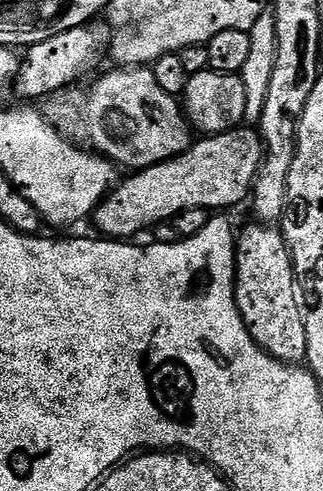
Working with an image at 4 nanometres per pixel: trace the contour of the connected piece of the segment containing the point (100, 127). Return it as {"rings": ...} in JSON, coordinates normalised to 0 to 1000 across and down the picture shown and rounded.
{"rings":[[[381,134],[372,141],[372,147],[313,157],[272,183],[269,196],[223,185],[207,191],[223,196],[198,193],[183,200],[198,204],[158,208],[173,212],[139,220],[146,242],[198,277],[266,289],[347,334],[384,334],[406,342],[393,346],[471,342],[582,310],[598,291],[598,255],[579,242],[557,206],[498,183],[464,136]]]}

